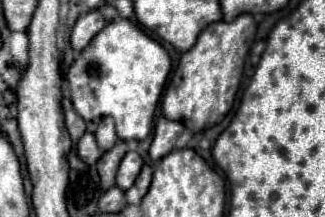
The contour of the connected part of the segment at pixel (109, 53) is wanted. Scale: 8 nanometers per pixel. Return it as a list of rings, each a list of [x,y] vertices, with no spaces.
[[[120,18],[120,20],[106,24],[104,30],[98,36],[94,36],[94,40],[80,52],[80,56],[70,66],[66,80],[70,84],[70,98],[72,98],[76,112],[86,122],[100,122],[104,116],[112,116],[116,122],[118,138],[128,142],[128,140],[144,140],[150,134],[154,110],[162,96],[168,74],[170,74],[170,56],[162,48],[162,44],[152,40],[130,20]]]

